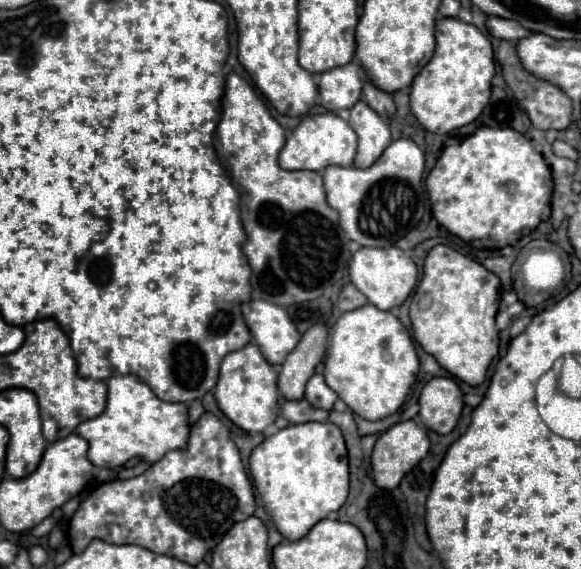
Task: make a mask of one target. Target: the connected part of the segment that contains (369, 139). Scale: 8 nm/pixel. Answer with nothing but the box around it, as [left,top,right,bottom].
[350,102,390,168]

